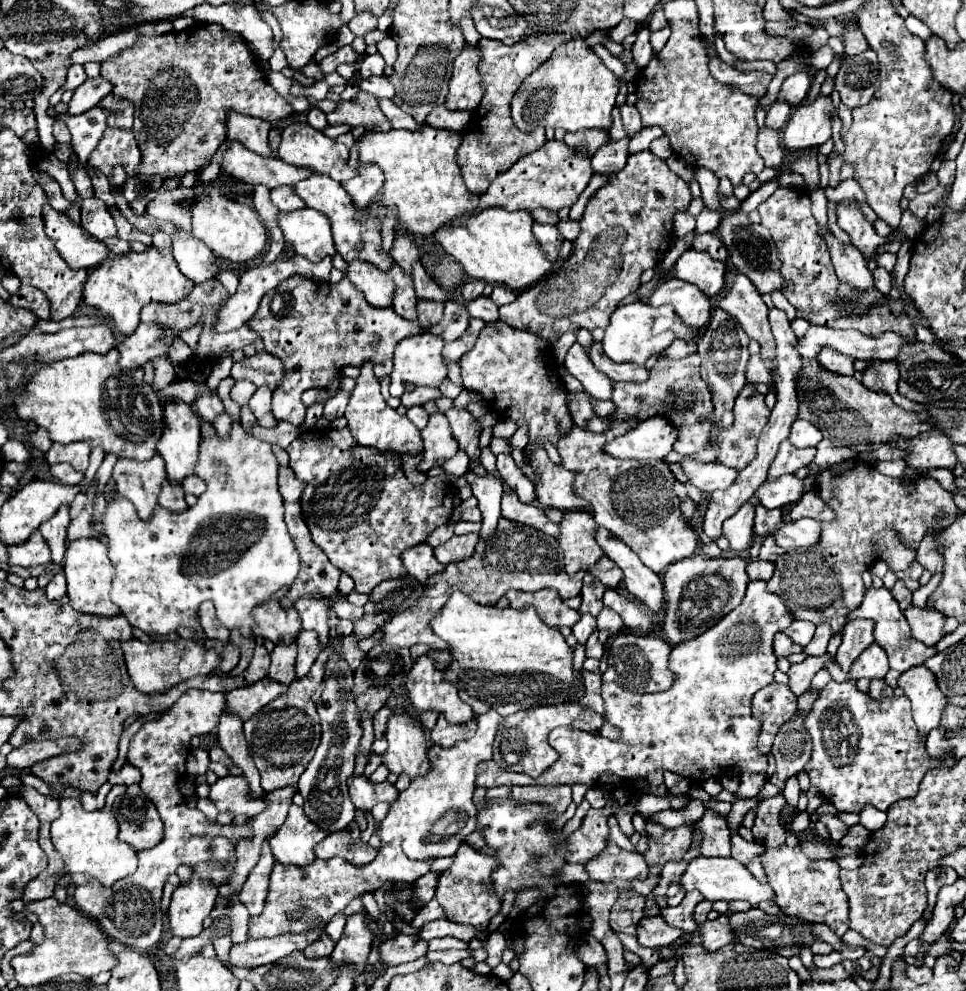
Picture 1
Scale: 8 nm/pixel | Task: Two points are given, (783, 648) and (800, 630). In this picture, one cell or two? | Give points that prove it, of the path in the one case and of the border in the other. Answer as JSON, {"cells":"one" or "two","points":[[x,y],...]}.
{"cells":"two","points":[[784,632],[785,635],[788,635],[796,644],[802,645],[804,648]]}

